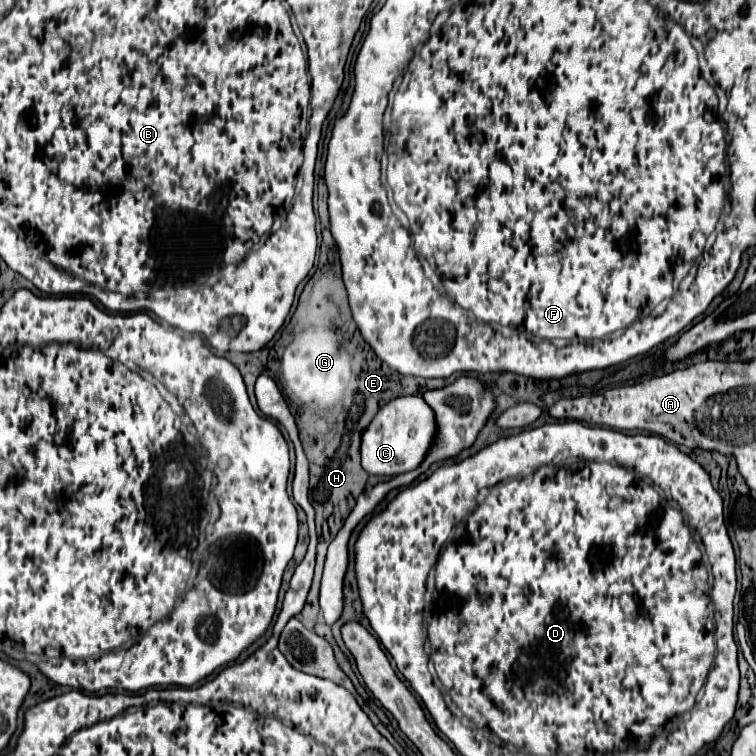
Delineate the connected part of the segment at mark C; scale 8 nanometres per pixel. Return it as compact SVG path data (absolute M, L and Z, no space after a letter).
M419 395L397 397L397 399L389 401L387 405L383 405L377 411L377 415L373 417L371 425L365 429L363 439L361 439L361 465L371 475L393 477L393 475L407 473L407 471L419 467L419 463L423 461L423 453L427 453L427 449L431 447L433 435L435 435L435 417L431 413L431 407L423 401L423 397L419 397Z

